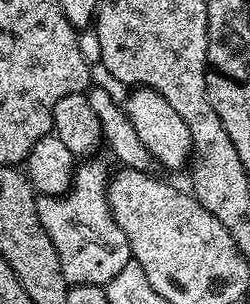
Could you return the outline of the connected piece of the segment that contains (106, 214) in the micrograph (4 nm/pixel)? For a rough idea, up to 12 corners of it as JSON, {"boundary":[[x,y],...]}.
{"boundary":[[77,164],[65,195],[35,198],[70,285],[132,260],[106,200],[111,168]]}

